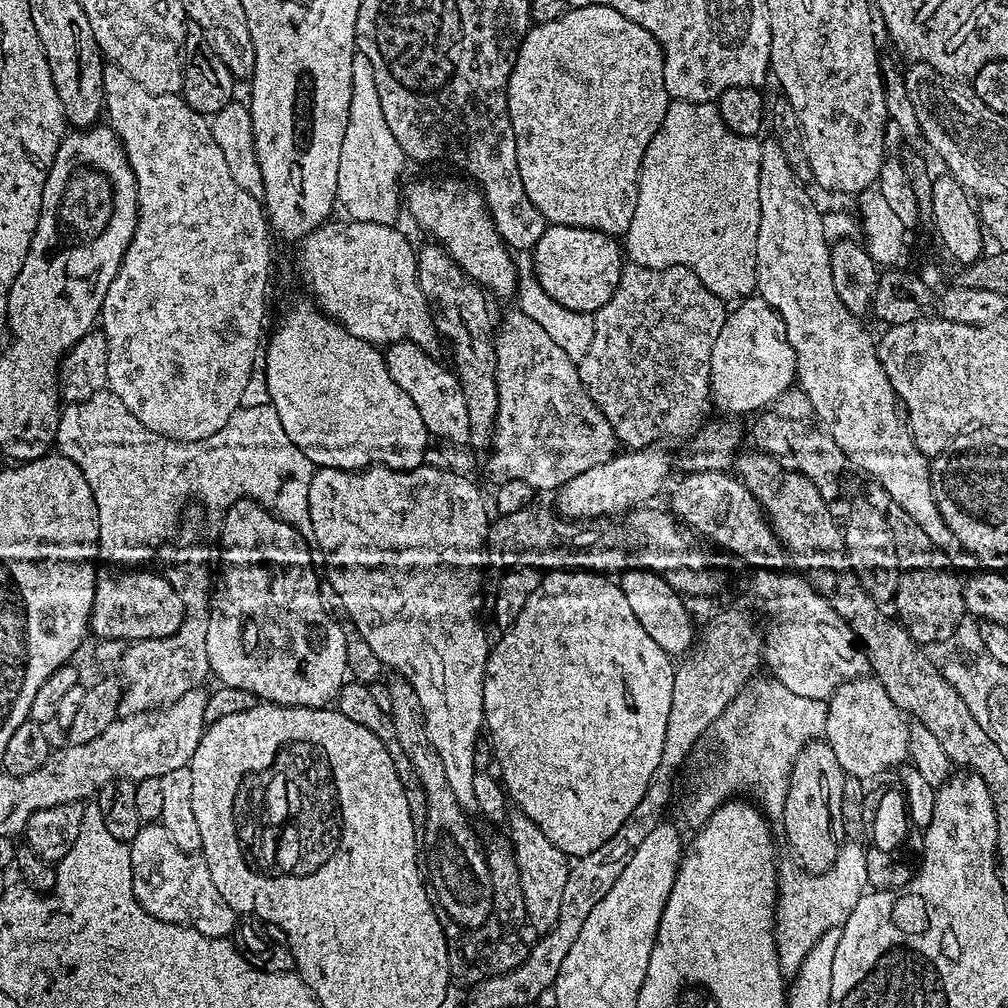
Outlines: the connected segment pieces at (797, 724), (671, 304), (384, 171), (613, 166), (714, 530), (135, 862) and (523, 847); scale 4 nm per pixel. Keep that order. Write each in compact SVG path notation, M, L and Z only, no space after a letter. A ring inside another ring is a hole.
M775 678L767 679L749 680L730 704L722 710L717 720L711 724L706 739L699 745L700 781L697 782L696 789L693 790L692 797L684 808L692 826L705 824L713 810L719 808L729 798L735 797L732 796L735 792L749 792L750 795L757 796L752 798L758 801L765 817L783 817L788 779L794 758L811 740L823 737L828 706L823 700L802 698L802 694L793 694Z
M631 262L625 263L623 270L620 272L618 286L614 290L614 294L610 294L610 302L606 302L606 306L602 306L594 313L593 341L590 343L590 348L586 350L585 356L578 361L580 381L585 392L600 407L600 413L610 422L617 441L625 449L639 450L664 442L660 440L672 440L675 436L684 436L699 422L700 415L704 412L704 403L707 405L710 400L710 389L708 386L710 382L710 354L712 353L714 342L718 338L718 330L722 330L724 325L725 315L725 301L715 296L701 282L698 274L694 274L686 266L647 268Z
M358 54L354 58L350 118L342 138L342 154L338 154L336 198L339 207L348 211L345 212L347 219L395 225L400 212L402 216L400 175L404 172L404 164L406 157L402 146L398 146L398 138L394 138L390 126L386 126L386 117L382 115L378 85L374 82L374 66L370 66L370 58Z
M610 6L569 7L562 18L555 22L546 22L529 27L516 51L516 61L508 83L508 113L514 126L514 142L518 150L518 174L522 174L522 186L526 186L526 195L538 210L542 210L549 224L574 226L575 228L593 228L605 232L607 236L623 237L630 230L630 221L634 218L634 206L638 202L638 182L640 181L640 163L646 154L646 146L650 146L650 138L662 126L662 118L666 118L666 110L670 97L664 81L664 55L658 42L638 22L630 22L626 14L618 14Z
M689 471L687 475L688 477L672 492L670 508L676 518L693 533L701 532L718 547L733 552L740 560L745 560L750 566L749 569L779 569L782 564L780 540L762 515L759 502L752 497L744 483L727 471Z
M159 822L141 823L128 849L134 898L138 898L142 910L162 922L198 930L198 934L228 938L235 933L238 913L218 894L218 886L210 878L210 866L206 866L203 855L182 850Z
M513 807L506 821L506 835L512 841L516 850L516 864L520 867L520 885L524 895L524 915L526 924L536 931L536 934L549 932L558 922L558 914L562 907L562 890L566 890L566 878L570 867L569 857L564 855L522 809Z

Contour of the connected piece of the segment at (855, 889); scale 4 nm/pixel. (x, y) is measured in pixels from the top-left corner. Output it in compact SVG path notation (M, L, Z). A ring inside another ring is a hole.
M860 842L841 843L840 852L824 872L811 873L799 866L781 867L776 877L776 949L780 970L794 974L802 966L818 938L831 928L844 927L846 918L858 906L868 888L865 845Z

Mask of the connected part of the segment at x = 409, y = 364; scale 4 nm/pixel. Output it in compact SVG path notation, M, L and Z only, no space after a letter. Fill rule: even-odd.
M400 340L396 344L387 345L384 361L390 370L390 378L394 378L394 382L398 382L398 386L402 386L402 390L406 390L406 394L410 394L414 406L418 406L418 414L422 414L422 422L426 422L429 437L436 439L437 436L438 439L445 440L448 444L467 445L470 438L470 414L466 411L466 398L462 394L460 378L455 371L448 366L443 368L436 361L433 353L419 348L417 344L412 344L408 340Z

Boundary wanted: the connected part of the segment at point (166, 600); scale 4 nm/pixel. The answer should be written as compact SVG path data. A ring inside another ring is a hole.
M108 570L101 571L96 577L96 593L92 603L92 618L90 632L97 641L119 640L135 642L137 640L153 640L166 638L178 630L184 621L184 607L178 590L168 581L167 575L156 572L140 572L144 570Z

